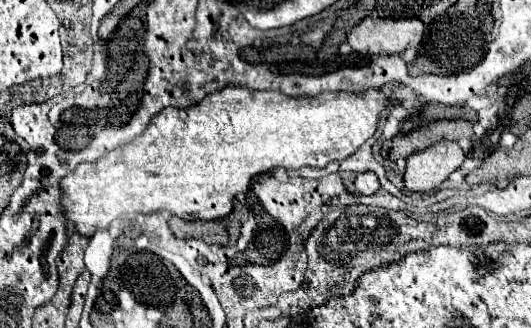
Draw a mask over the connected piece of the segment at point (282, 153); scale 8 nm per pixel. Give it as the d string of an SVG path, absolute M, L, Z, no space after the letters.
M388 84L386 90L368 90L366 94L338 92L306 98L292 98L280 92L256 92L242 86L226 86L188 110L164 108L150 120L146 132L134 142L112 150L94 164L80 164L60 182L64 192L62 206L68 224L72 224L82 236L92 236L92 232L108 228L114 218L134 220L140 212L150 214L168 210L182 220L224 218L230 214L236 194L244 194L256 174L272 172L274 168L322 168L332 160L354 154L374 134L378 116L388 100L400 100L408 112L418 108L416 96L408 88L394 84Z

